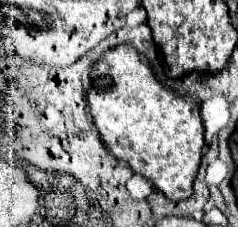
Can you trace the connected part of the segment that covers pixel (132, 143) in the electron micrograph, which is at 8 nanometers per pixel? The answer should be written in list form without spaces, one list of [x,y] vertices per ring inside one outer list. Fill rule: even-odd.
[[[120,44],[106,50],[102,58],[94,64],[86,100],[90,106],[92,122],[98,128],[102,142],[116,160],[126,162],[134,174],[150,180],[150,184],[172,202],[180,202],[192,196],[192,182],[196,178],[204,146],[204,126],[198,112],[198,102],[194,98],[164,88],[154,78],[152,70],[140,60],[136,48]]]

